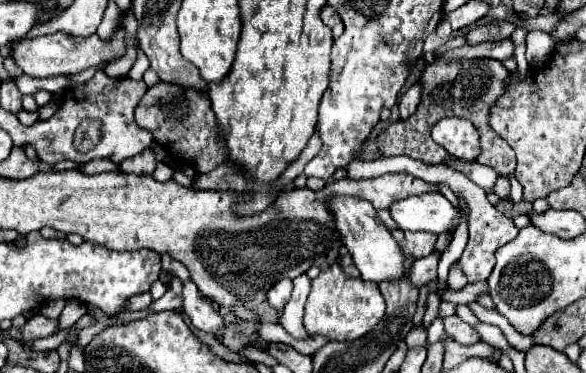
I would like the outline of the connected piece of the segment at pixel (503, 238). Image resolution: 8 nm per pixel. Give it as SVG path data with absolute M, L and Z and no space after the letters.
M384 157L384 159L376 159L376 161L352 161L352 165L348 165L348 177L350 179L372 179L372 177L380 177L380 175L386 175L386 173L410 173L414 177L420 177L424 181L430 181L430 183L444 183L448 185L454 195L462 197L468 205L468 233L470 233L470 239L468 239L468 245L462 253L462 257L456 261L456 265L462 267L462 273L466 275L468 283L476 283L476 281L486 281L494 269L494 253L498 247L506 245L508 241L512 241L516 235L518 235L518 229L514 227L512 219L506 217L504 213L500 213L490 201L488 201L488 193L478 187L476 183L472 183L466 175L450 169L450 167L444 167L444 165L428 165L424 161L414 161L410 157Z

